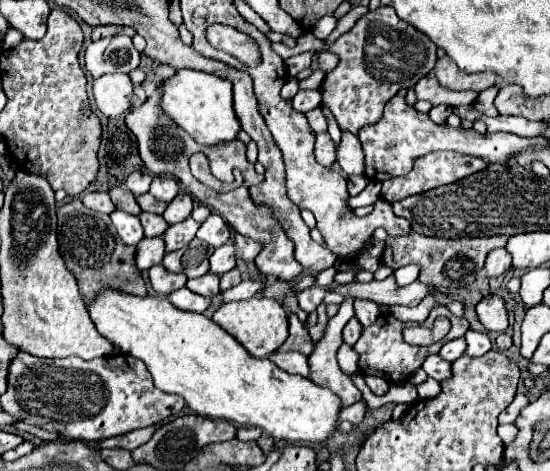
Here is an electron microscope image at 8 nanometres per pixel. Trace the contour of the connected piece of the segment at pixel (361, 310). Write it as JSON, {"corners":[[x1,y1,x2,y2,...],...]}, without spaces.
{"corners":[[355,301,353,305,355,305,355,317,363,327,373,325,375,319,379,317,379,305,375,305,373,301]]}

